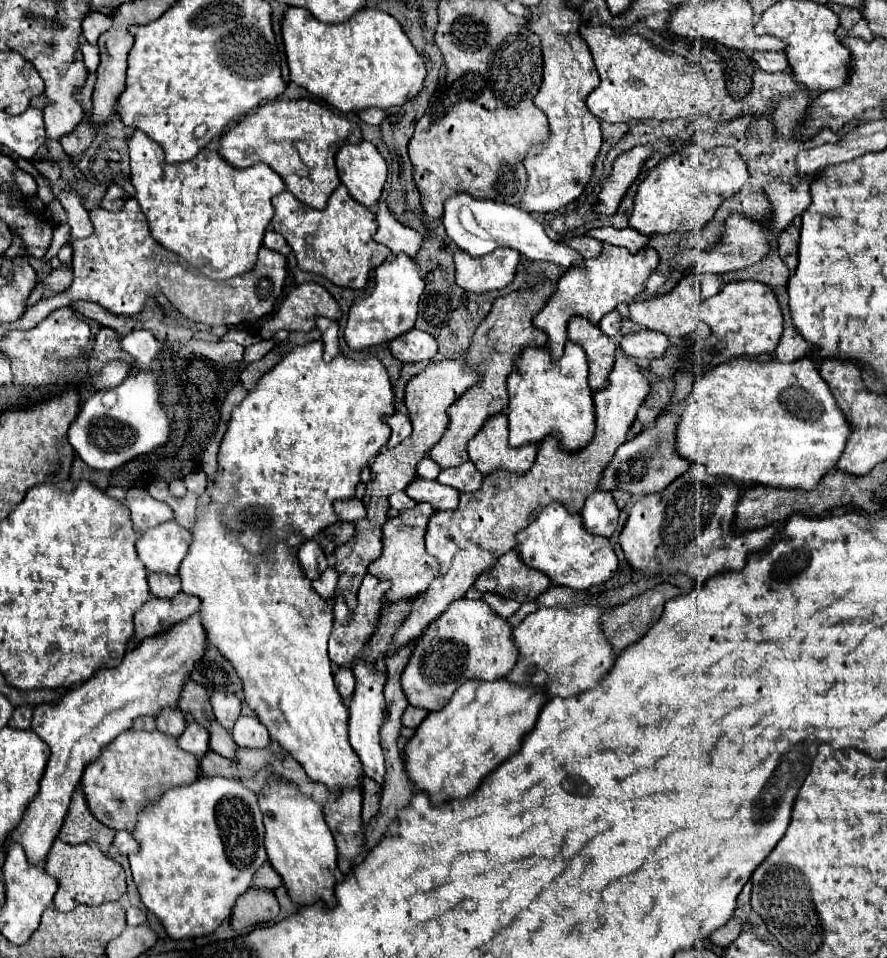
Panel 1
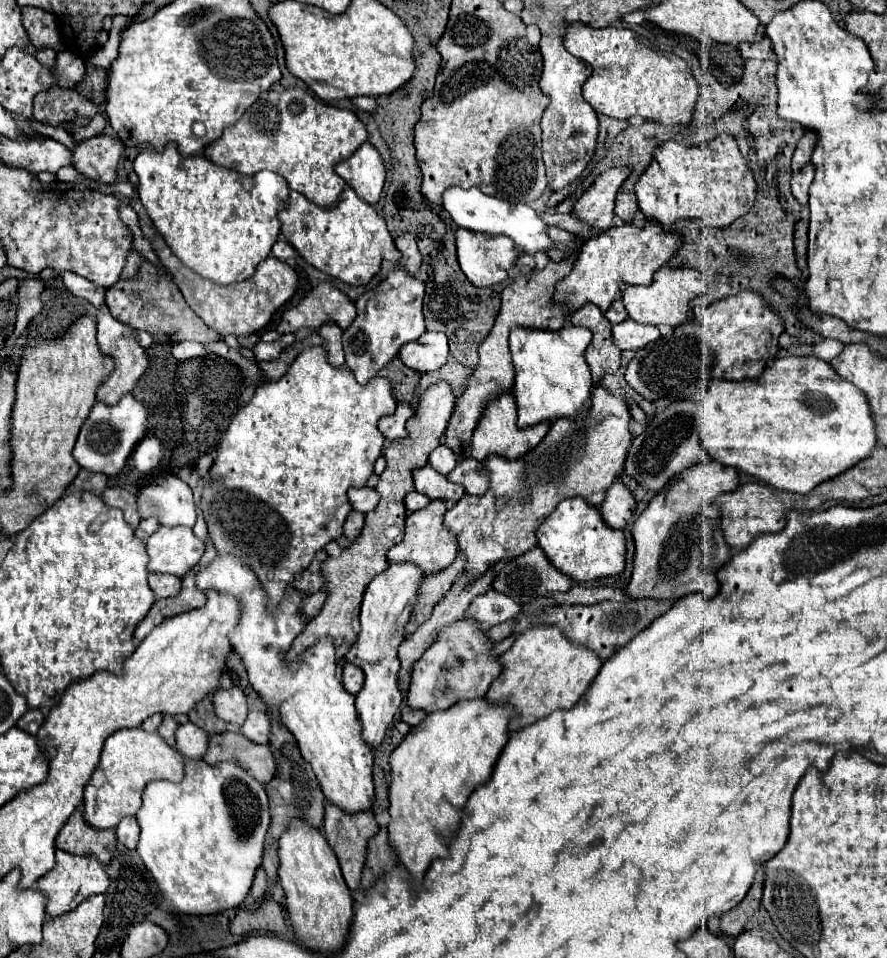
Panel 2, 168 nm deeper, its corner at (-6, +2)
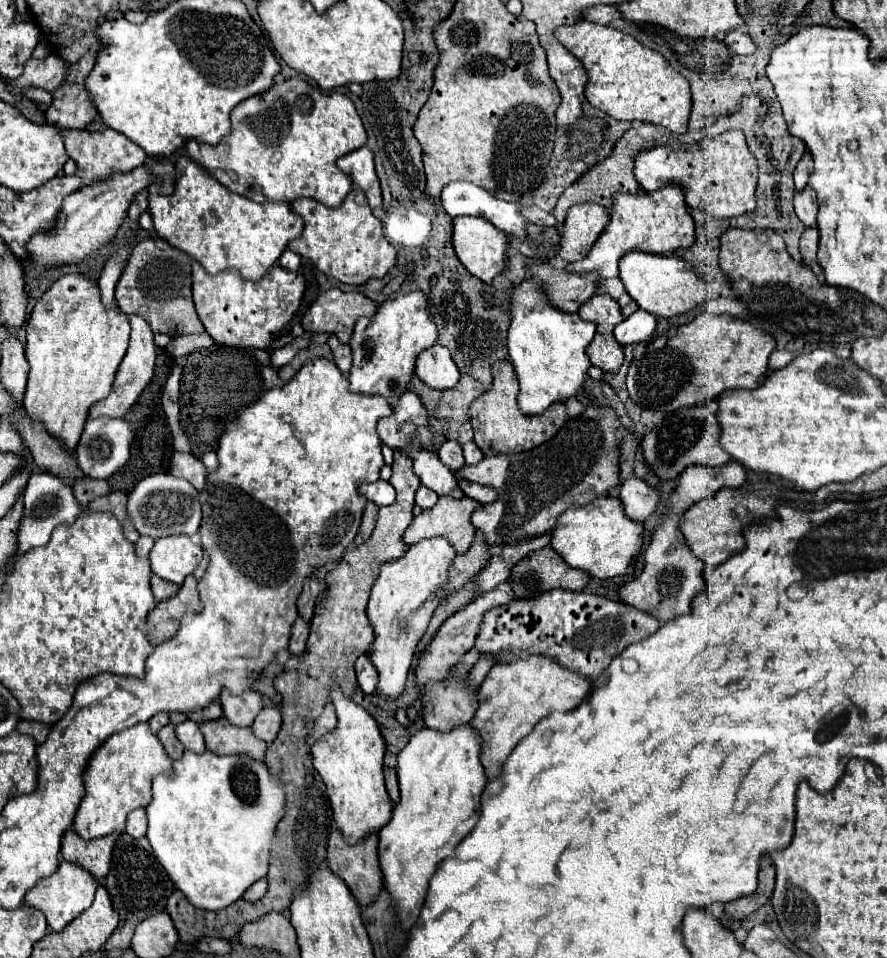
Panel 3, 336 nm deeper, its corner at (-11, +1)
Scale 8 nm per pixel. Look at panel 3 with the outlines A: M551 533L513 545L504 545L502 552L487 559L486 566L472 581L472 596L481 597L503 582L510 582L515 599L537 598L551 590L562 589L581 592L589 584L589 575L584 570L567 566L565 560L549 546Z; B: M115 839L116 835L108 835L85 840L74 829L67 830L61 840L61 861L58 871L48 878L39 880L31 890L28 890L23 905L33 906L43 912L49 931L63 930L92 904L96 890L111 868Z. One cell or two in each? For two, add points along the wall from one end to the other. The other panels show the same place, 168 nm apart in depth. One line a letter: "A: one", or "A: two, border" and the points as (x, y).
A: two, border (548, 546), (545, 545), (539, 549), (531, 550), (522, 557), (511, 568), (507, 580)
B: two, border (61, 859), (81, 865), (92, 876), (101, 881)

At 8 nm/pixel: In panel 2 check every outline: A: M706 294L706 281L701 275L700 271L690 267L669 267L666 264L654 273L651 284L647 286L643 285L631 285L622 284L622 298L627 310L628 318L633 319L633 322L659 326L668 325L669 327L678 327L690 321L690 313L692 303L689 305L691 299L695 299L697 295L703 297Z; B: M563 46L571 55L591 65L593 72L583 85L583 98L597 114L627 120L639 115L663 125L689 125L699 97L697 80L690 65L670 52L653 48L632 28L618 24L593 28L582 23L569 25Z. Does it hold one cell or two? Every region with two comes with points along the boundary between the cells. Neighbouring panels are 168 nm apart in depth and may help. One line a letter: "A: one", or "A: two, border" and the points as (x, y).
A: one
B: one

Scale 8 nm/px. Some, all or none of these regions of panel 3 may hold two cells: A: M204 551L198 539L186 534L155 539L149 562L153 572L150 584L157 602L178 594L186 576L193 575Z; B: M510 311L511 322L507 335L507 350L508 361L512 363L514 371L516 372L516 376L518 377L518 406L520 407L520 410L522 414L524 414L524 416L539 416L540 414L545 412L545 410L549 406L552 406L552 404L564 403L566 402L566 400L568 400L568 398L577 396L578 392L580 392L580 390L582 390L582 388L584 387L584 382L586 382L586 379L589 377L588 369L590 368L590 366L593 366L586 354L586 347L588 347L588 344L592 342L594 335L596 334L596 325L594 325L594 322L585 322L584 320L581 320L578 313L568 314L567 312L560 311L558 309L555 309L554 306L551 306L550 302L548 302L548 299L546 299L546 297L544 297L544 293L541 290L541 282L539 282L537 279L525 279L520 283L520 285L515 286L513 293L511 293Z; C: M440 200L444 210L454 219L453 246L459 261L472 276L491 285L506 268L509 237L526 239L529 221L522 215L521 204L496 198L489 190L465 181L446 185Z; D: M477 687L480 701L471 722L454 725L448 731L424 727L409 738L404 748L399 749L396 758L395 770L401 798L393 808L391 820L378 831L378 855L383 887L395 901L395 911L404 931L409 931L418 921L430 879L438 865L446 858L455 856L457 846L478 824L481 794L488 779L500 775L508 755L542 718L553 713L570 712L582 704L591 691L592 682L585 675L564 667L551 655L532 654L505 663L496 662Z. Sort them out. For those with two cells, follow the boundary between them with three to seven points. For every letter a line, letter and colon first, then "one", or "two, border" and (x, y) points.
A: two, border (153, 574), (155, 573), (164, 579), (180, 585)
B: one
C: two, border (453, 218), (458, 216), (483, 217), (509, 236)
D: two, border (471, 722), (471, 725), (478, 732), (482, 740), (480, 760), (485, 774), (489, 778)

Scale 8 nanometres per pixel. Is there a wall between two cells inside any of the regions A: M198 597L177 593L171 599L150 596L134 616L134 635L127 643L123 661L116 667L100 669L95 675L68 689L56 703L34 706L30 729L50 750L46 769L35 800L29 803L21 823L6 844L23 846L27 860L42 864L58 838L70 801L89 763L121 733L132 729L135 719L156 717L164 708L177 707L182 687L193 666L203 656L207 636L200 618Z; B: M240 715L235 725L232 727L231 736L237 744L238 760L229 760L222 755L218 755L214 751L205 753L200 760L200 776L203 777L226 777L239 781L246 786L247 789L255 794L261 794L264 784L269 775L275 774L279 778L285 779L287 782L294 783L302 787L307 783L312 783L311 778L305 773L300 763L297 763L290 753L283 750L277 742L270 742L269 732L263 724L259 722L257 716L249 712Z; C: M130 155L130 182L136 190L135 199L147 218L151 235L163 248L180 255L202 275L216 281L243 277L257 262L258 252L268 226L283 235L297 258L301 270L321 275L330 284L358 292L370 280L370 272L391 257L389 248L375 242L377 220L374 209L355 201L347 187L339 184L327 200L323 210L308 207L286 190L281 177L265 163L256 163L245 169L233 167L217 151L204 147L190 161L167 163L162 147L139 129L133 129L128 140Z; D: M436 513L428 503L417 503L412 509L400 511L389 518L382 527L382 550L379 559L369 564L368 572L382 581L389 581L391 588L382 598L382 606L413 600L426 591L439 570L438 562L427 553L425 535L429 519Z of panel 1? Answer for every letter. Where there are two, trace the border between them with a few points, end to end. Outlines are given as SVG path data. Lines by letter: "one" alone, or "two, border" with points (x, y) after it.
A: two, border (198, 612), (194, 612), (164, 633), (145, 638), (127, 651)
B: two, border (269, 741), (264, 747), (238, 748)
C: two, border (286, 190), (279, 192), (271, 200), (273, 210), (269, 222), (271, 224)
D: one

